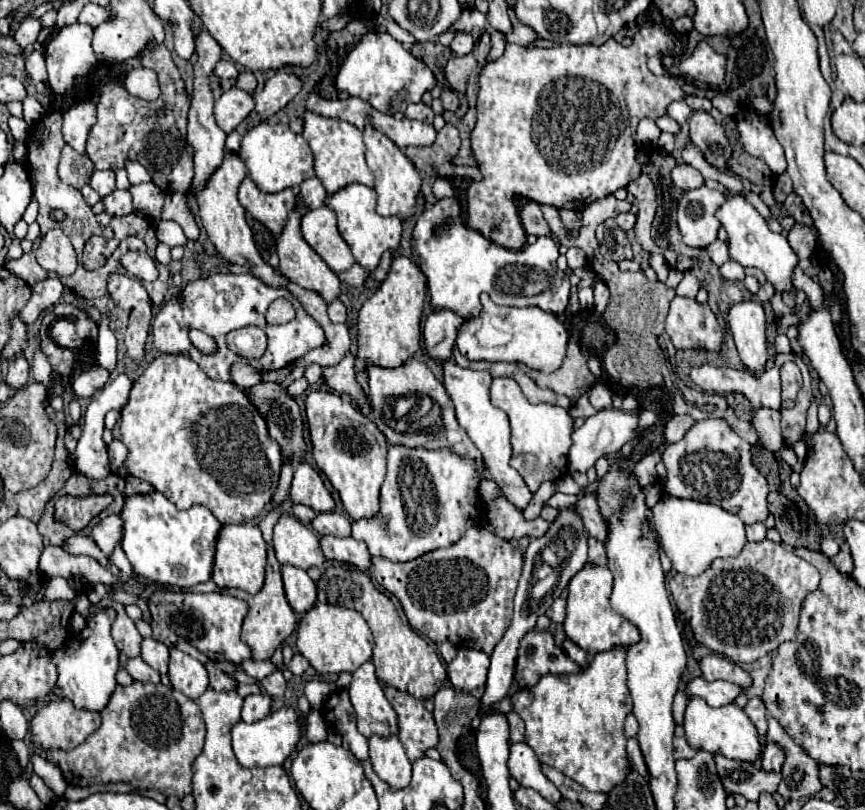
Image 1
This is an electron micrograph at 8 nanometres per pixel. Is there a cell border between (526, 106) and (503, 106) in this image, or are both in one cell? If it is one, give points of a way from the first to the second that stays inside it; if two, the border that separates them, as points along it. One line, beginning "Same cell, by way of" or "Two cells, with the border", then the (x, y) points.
Same cell, by way of (515, 101)

